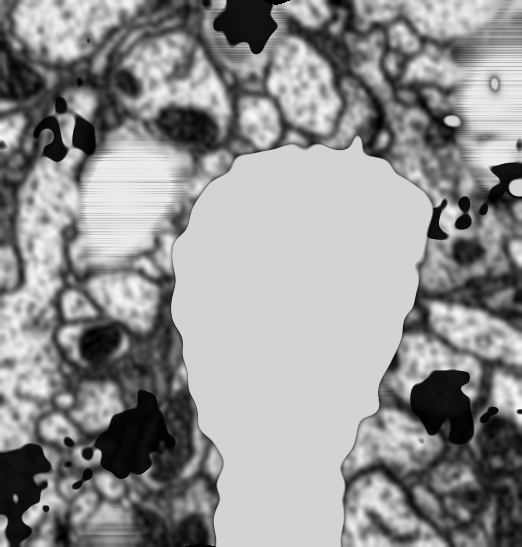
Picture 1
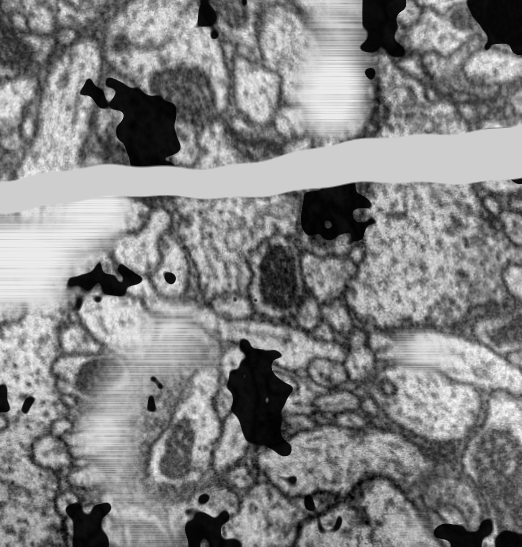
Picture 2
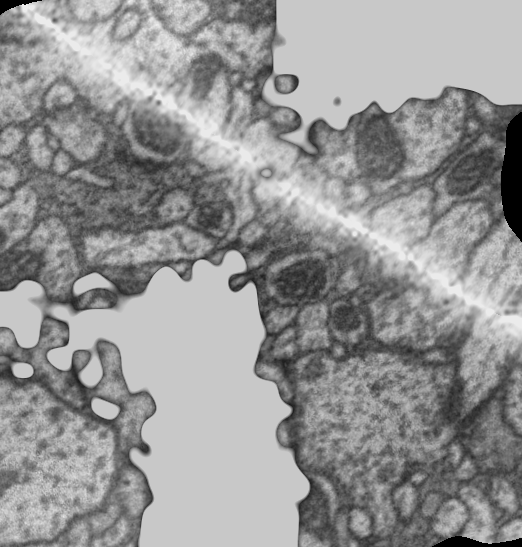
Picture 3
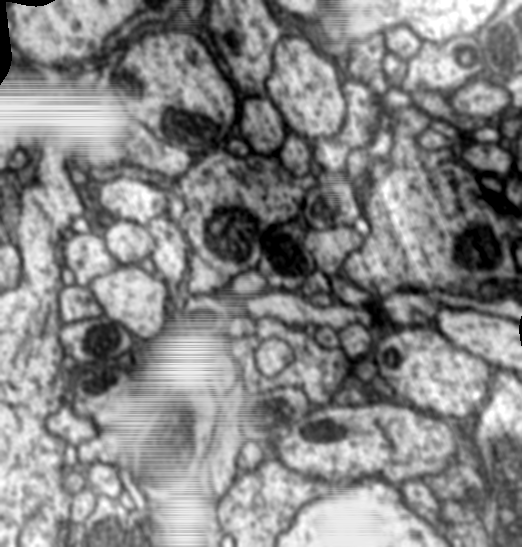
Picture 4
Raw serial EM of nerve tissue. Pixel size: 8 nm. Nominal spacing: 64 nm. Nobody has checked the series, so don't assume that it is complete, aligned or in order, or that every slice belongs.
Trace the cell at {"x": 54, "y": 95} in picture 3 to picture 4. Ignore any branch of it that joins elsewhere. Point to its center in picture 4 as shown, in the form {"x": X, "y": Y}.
{"x": 75, "y": 430}

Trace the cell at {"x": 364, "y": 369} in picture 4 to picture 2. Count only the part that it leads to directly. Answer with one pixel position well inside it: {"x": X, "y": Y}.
{"x": 339, "y": 402}

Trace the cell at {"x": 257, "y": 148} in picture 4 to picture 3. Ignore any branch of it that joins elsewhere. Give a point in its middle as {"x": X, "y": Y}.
{"x": 403, "y": 221}

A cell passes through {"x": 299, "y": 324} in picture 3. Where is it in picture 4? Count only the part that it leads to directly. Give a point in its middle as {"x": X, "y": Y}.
{"x": 330, "y": 248}

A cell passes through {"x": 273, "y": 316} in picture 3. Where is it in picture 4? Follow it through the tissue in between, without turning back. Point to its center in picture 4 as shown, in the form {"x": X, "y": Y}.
{"x": 317, "y": 282}

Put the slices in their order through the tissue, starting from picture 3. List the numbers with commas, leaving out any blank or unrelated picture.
3, 2, 1, 4

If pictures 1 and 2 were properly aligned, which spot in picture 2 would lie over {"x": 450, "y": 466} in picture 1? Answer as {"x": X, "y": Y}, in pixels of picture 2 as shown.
{"x": 451, "y": 483}

